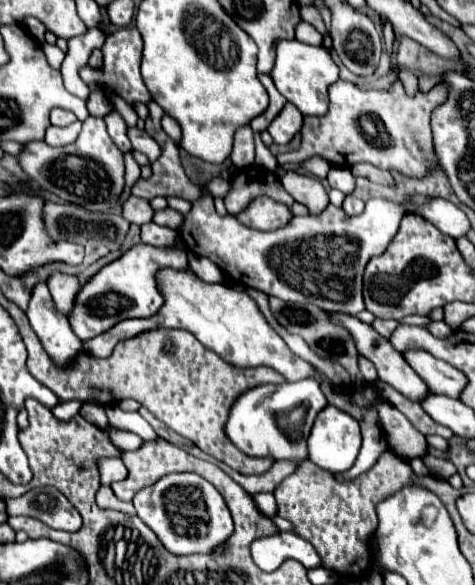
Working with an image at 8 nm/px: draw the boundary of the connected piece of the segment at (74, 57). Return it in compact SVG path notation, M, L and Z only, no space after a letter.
M99 28L87 30L85 36L75 36L75 38L69 40L69 52L67 52L65 60L63 60L61 74L63 74L63 80L65 80L65 88L67 88L71 94L75 94L75 96L79 96L79 98L83 98L83 100L87 100L89 88L87 88L87 84L81 80L79 70L81 70L83 66L87 66L91 52L93 52L95 48L101 48L103 42L105 42L105 34L103 34Z

